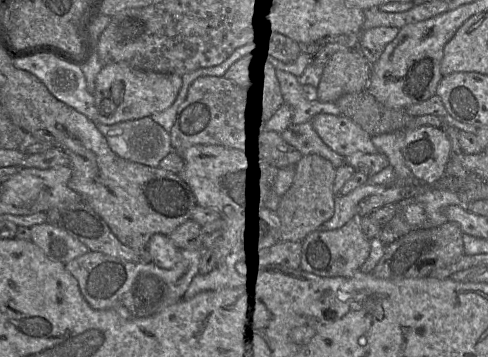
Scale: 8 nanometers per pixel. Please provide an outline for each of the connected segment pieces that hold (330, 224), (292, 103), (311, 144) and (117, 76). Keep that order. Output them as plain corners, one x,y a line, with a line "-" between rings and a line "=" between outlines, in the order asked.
370,179
367,184
358,187
348,195
337,195
333,217
319,229
326,231
342,227
357,216
357,207
363,199
374,194
382,193
387,187
389,186
374,184
=
284,73
282,77
281,91
285,102
294,110
311,115
312,118
319,114
341,115
341,111
335,102
322,102
319,99
309,100
305,96
304,86
298,78
291,73
=
311,123
292,126
282,133
283,139
303,156
318,155
329,160
336,168
346,164
345,157
333,151
320,138
=
126,63
105,65
96,78
94,93
98,123
114,125
121,122
151,117
169,108
182,87
182,77
176,74
146,72

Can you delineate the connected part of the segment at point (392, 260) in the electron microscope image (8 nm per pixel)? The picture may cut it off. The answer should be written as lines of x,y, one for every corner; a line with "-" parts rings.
452,221
431,228
412,228
408,233
386,245
384,255
372,273
383,279
420,278
429,276
437,268
456,262
465,255
463,231

